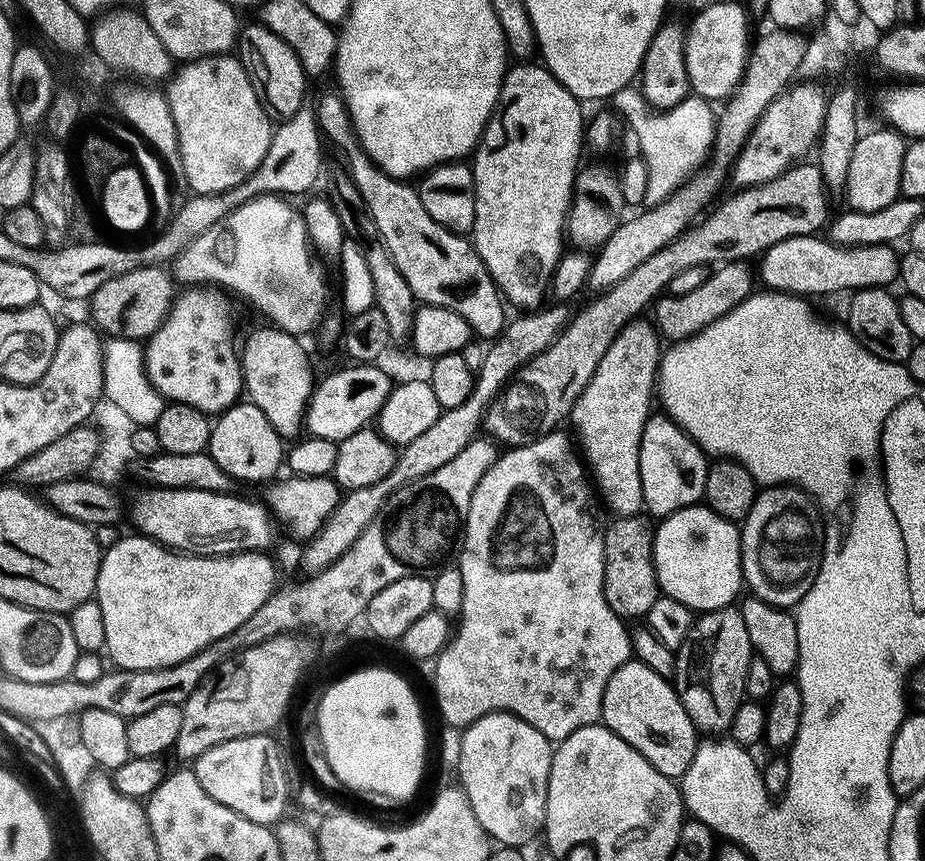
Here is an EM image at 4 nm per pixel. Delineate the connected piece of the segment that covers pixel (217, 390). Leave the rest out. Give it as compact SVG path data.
M200 288L175 297L164 325L143 349L142 367L165 401L194 406L194 410L216 418L241 403L246 392L244 372L229 297L220 290Z

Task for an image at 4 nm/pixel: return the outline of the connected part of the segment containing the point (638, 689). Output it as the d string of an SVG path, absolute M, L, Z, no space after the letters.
M629 662L626 666L622 666L622 670L618 670L614 674L614 678L610 678L604 691L603 727L608 728L618 738L622 738L634 750L638 750L638 754L642 754L642 758L654 760L654 762L650 762L650 766L654 766L654 770L658 770L658 774L662 774L667 780L673 782L683 781L694 762L694 754L698 747L698 739L696 740L698 731L694 722L691 721L680 693L676 691L676 693L670 694L672 688L666 688L660 682L665 673L652 669L648 664L636 663Z

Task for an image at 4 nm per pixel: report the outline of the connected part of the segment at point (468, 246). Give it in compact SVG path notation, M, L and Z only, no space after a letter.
M343 96L322 97L315 111L321 133L348 155L346 172L361 192L371 223L374 226L376 223L379 243L392 256L394 266L409 283L415 299L430 308L445 308L461 314L479 339L492 342L500 338L508 325L506 301L476 253L475 243L468 236L459 236L446 230L446 226L438 226L438 222L426 214L420 193L411 183L396 180L376 167L356 138Z

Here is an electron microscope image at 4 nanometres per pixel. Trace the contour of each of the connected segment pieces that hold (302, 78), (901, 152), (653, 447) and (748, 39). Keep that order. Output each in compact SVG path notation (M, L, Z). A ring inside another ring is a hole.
M256 24L250 28L245 27L241 31L238 47L240 47L238 58L245 70L249 72L251 84L254 86L255 93L258 94L259 101L262 102L269 119L283 122L295 116L307 99L308 75L299 56L282 38L262 24Z
M890 128L885 129L863 135L856 146L845 186L851 211L868 214L880 212L901 197L903 162L908 144L899 132Z
M653 414L642 434L640 451L642 494L645 509L656 518L667 518L705 499L709 457L678 427L667 414Z
M717 2L704 11L697 11L694 18L696 21L688 28L686 42L686 70L690 74L692 91L709 102L727 102L744 81L754 47L749 9L745 5L743 8L740 4Z

